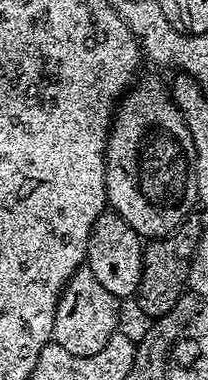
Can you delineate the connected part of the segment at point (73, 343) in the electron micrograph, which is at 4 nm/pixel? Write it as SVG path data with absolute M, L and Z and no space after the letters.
M79 268L66 281L62 294L56 304L54 317L54 333L52 340L64 352L72 352L72 356L96 356L112 336L119 333L118 326L119 299L112 292L108 292L87 268Z

